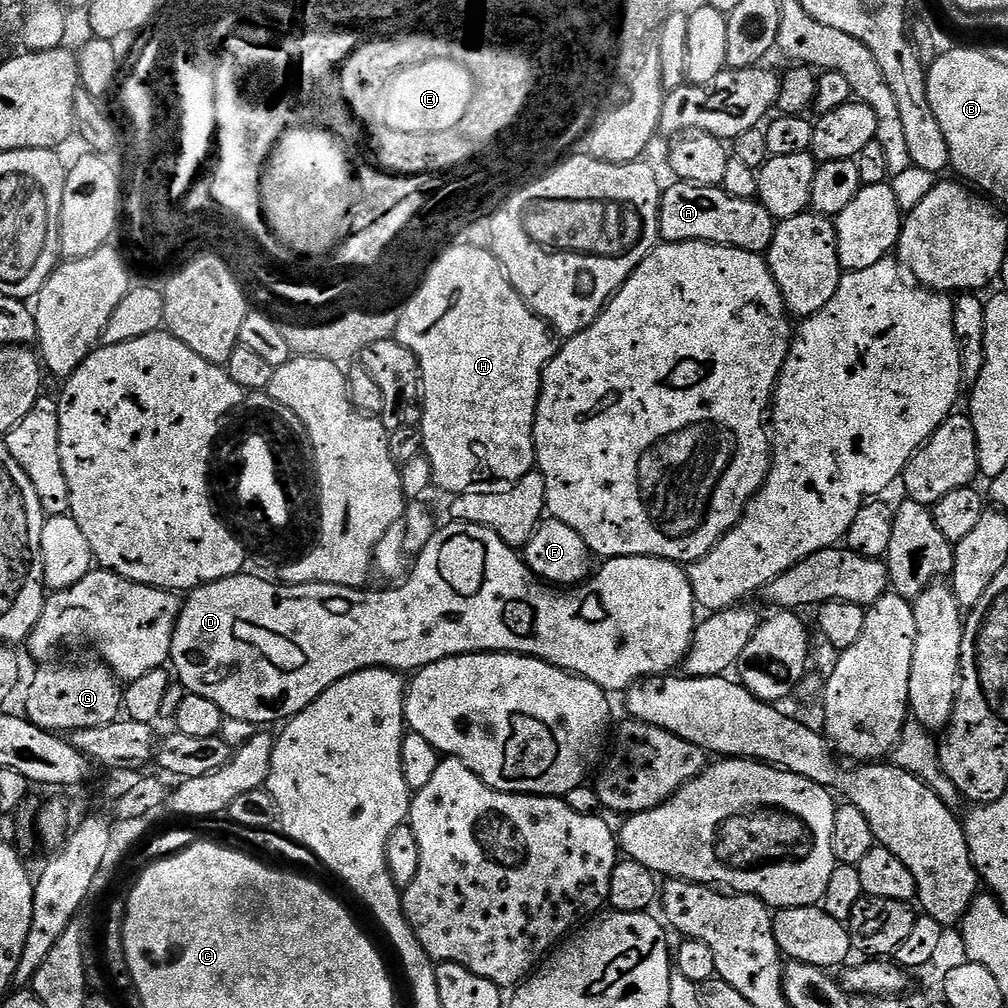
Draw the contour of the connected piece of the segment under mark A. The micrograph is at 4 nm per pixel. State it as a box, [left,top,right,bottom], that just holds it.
[660,182,777,253]

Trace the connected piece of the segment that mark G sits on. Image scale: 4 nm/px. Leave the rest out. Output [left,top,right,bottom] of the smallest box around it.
[23,662,122,734]

